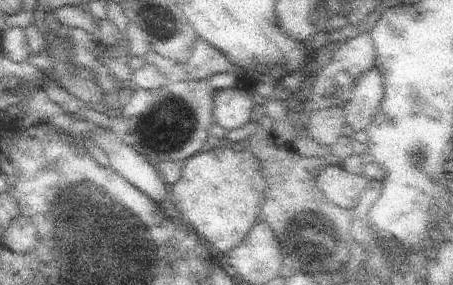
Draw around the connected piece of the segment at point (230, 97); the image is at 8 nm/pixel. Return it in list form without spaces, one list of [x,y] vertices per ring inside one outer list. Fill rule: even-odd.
[[[223,88],[213,96],[213,118],[221,128],[235,132],[253,120],[253,106],[253,98],[241,88]]]

